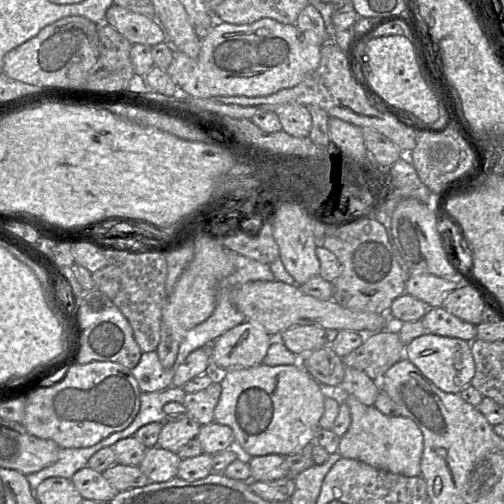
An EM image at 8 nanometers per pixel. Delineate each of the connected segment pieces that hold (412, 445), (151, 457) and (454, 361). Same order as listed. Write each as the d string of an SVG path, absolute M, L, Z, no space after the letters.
M337 392L351 413L351 424L340 438L338 452L343 458L364 462L376 469L405 477L421 476L420 461L423 452L423 434L417 424L406 417L386 416L374 406L367 406L355 397Z
M154 446L146 450L139 467L150 483L160 483L177 476L181 458L177 453Z
M426 333L415 338L406 346L405 358L413 363L440 390L446 393L459 394L471 384L471 380L475 375L471 344L460 338Z

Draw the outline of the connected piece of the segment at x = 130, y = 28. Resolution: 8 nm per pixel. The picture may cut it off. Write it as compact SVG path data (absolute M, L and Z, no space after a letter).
M113 4L106 12L105 23L111 25L131 44L155 46L166 41L166 34L157 19L129 11Z

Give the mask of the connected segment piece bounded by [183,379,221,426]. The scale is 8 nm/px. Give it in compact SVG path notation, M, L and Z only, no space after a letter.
M216 379L207 388L186 393L183 405L188 411L188 416L196 420L201 426L214 422L214 409L221 395L221 385Z

